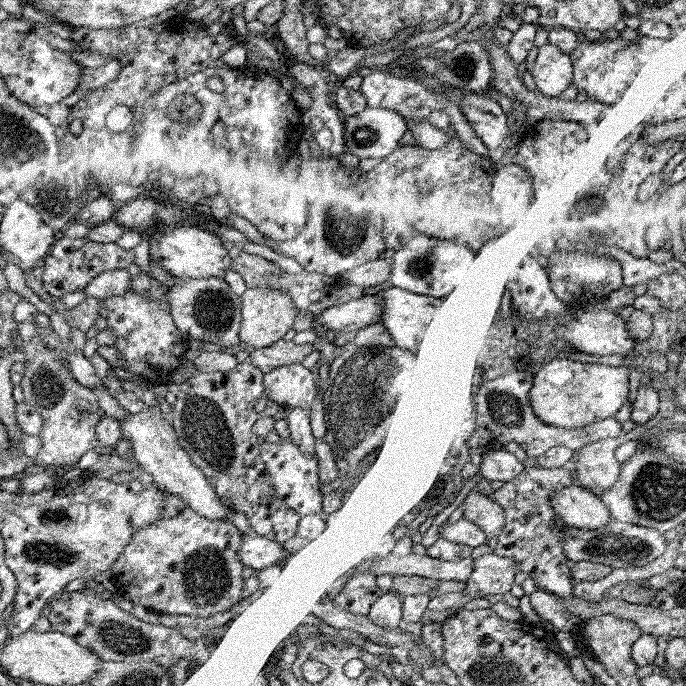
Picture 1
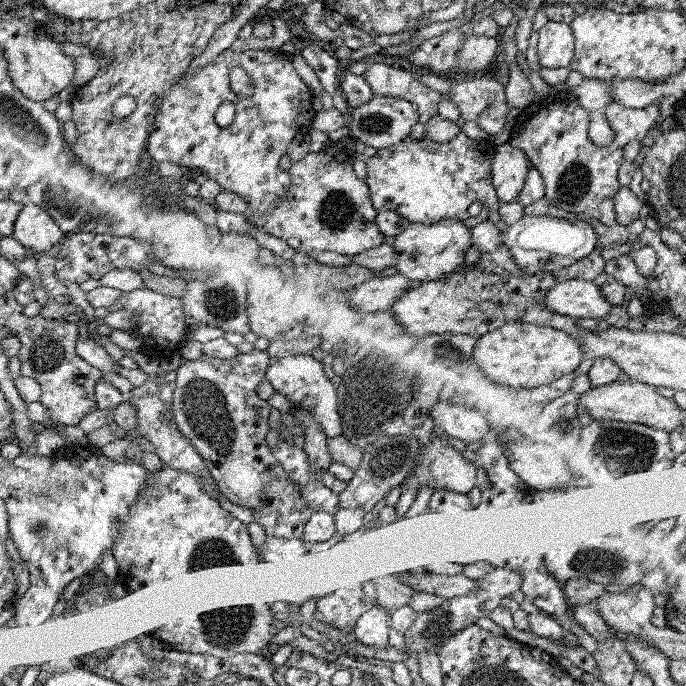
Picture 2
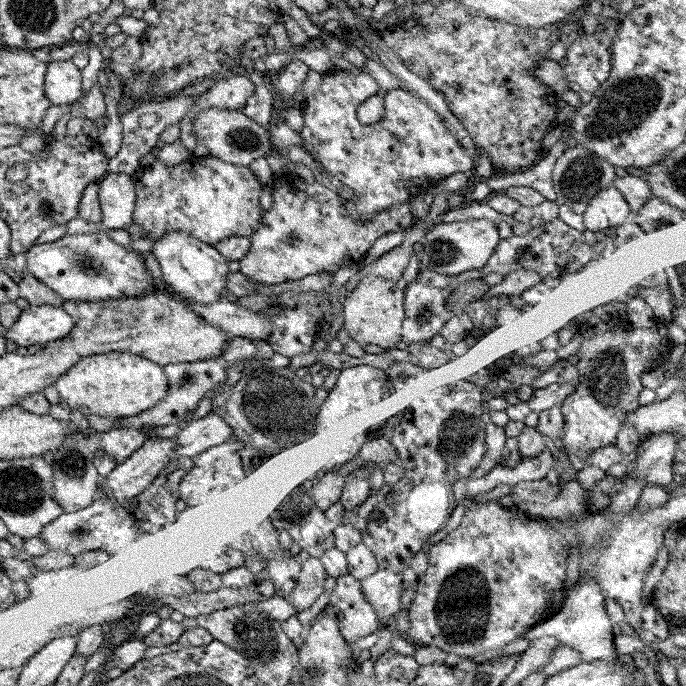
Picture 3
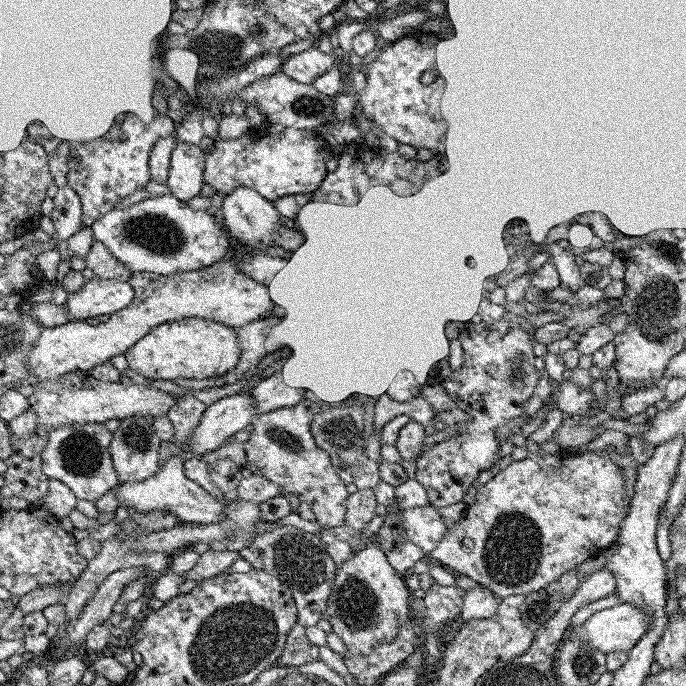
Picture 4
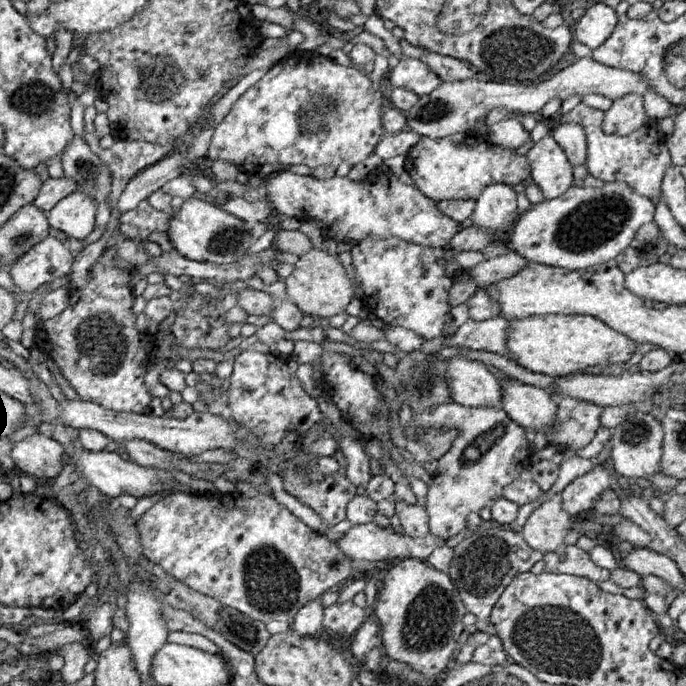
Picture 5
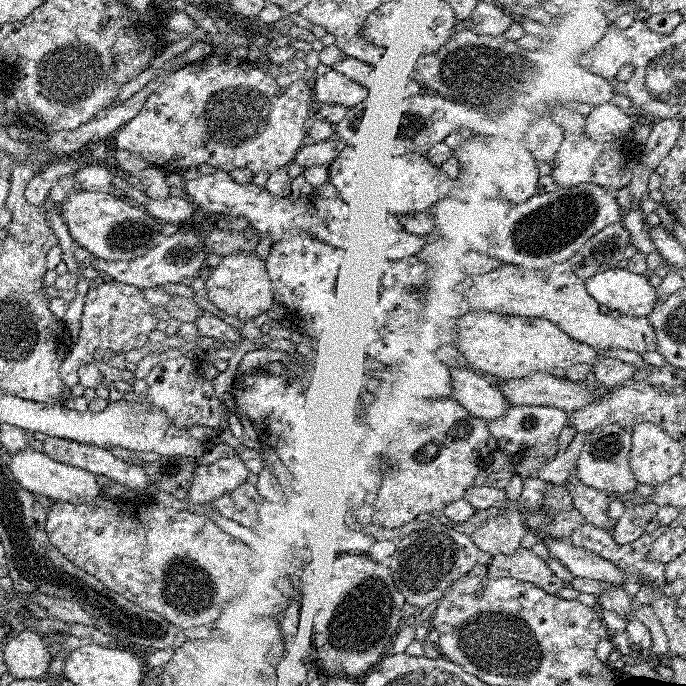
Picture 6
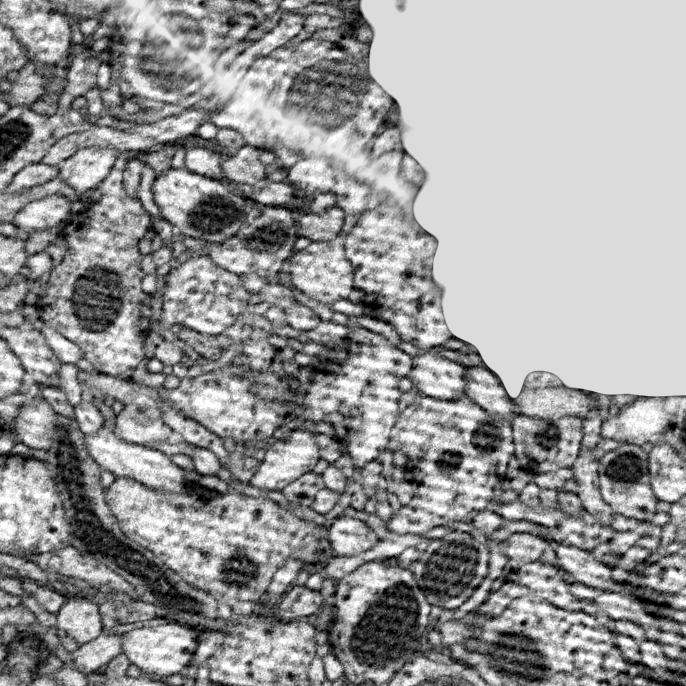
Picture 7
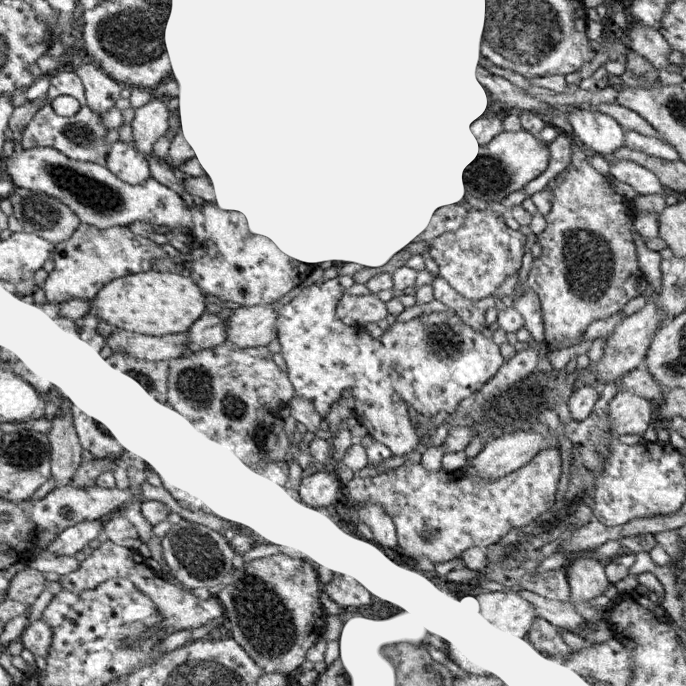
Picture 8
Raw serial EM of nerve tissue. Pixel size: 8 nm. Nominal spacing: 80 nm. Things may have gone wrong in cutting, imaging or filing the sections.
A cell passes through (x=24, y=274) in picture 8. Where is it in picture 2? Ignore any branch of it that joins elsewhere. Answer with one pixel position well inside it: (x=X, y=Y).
(x=580, y=299)

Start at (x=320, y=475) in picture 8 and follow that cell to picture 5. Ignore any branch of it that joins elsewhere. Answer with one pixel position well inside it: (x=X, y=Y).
(x=371, y=542)

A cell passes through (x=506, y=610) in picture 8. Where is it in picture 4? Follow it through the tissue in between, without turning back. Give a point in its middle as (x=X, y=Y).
(x=616, y=629)

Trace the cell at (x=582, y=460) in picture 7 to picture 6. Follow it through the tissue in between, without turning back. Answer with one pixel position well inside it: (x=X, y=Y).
(x=592, y=503)

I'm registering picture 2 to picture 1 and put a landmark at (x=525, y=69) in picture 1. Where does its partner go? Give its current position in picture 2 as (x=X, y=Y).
(x=528, y=49)

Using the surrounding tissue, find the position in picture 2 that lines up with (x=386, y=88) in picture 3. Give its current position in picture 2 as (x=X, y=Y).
(x=229, y=63)

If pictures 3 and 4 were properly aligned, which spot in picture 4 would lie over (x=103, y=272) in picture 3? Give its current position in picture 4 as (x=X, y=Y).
(x=170, y=242)

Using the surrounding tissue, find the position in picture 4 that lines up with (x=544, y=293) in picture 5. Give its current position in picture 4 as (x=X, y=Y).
(x=209, y=297)

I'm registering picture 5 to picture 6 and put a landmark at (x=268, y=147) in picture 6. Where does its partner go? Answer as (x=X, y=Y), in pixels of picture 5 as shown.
(x=347, y=143)

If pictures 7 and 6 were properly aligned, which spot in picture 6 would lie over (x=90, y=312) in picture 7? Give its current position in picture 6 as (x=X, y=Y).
(x=7, y=339)

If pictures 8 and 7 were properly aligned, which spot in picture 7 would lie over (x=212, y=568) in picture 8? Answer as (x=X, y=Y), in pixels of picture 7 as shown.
(x=438, y=583)

